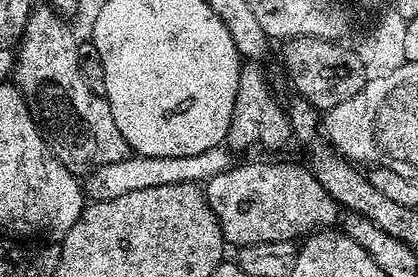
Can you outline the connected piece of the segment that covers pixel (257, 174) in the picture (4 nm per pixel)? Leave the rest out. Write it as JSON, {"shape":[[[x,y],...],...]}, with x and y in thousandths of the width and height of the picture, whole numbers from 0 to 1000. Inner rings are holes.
{"shape":[[[589,585],[581,599],[553,596],[550,610],[507,635],[488,661],[498,751],[517,780],[531,856],[553,892],[577,895],[624,874],[703,874],[725,852],[797,819],[813,787],[813,747],[756,650],[730,596],[691,599],[684,585]]]}

